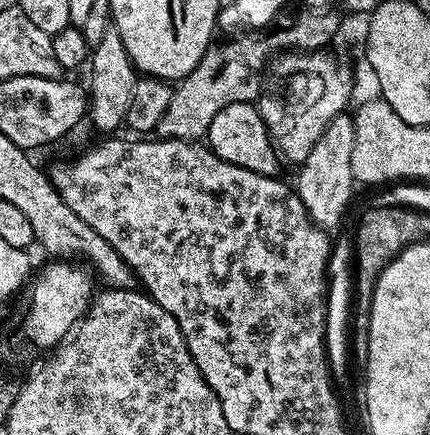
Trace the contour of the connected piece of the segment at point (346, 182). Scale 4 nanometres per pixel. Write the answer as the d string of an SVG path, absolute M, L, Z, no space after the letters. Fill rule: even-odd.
M350 114L338 115L329 121L328 127L321 133L309 155L304 159L299 171L297 192L304 203L312 223L322 229L335 227L343 219L347 206L351 203L351 194L357 190L353 177L353 141L355 140L355 121Z

